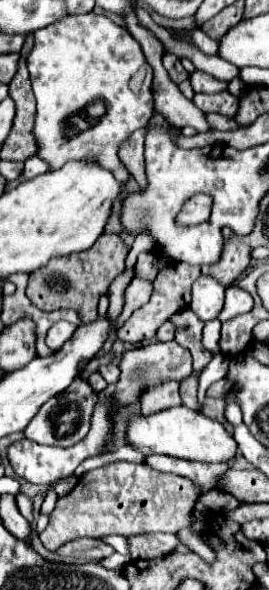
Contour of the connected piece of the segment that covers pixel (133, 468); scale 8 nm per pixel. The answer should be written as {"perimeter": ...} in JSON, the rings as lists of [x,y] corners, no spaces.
{"perimeter":[[[111,463],[85,473],[71,493],[57,499],[51,521],[39,539],[49,551],[57,551],[63,543],[79,537],[177,533],[183,527],[201,533],[203,523],[191,523],[195,499],[199,499],[199,489],[185,477],[159,473],[145,463]]]}

